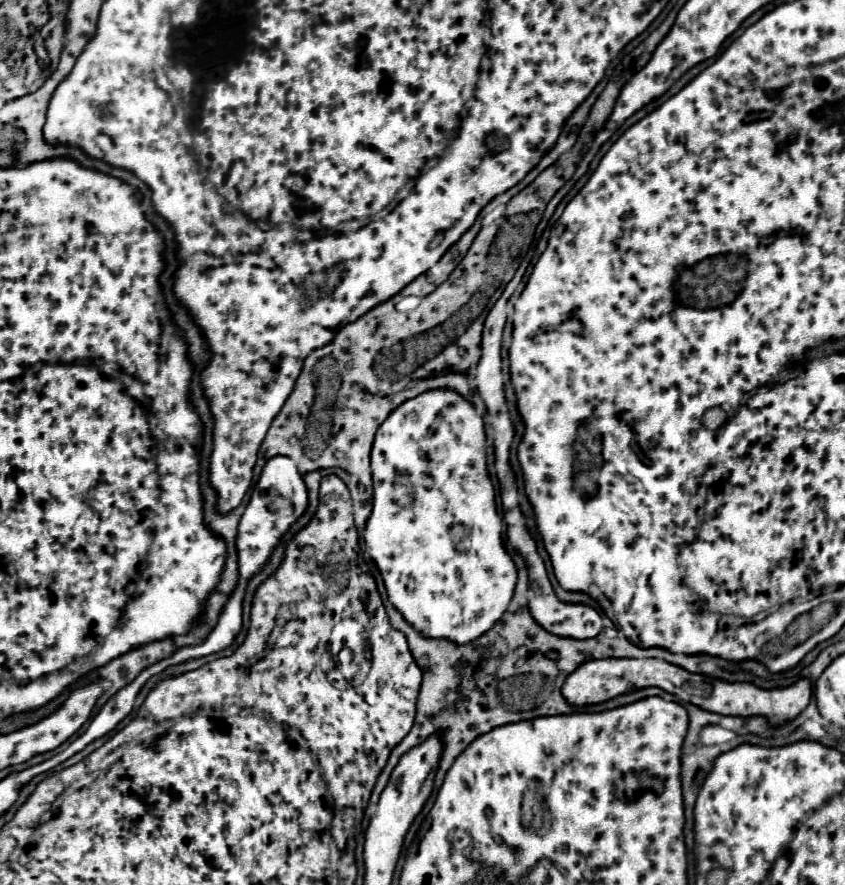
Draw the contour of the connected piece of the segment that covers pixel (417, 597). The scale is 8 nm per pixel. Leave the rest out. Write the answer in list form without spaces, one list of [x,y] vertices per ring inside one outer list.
[[[431,389],[431,391],[425,391],[425,393],[417,395],[417,397],[401,403],[383,421],[383,425],[377,429],[370,453],[373,503],[371,517],[367,519],[365,531],[363,532],[364,545],[362,544],[361,546],[359,542],[359,546],[364,561],[367,563],[368,571],[375,579],[380,597],[383,591],[385,591],[389,601],[395,605],[395,609],[421,635],[425,635],[425,637],[445,637],[445,639],[455,641],[459,645],[473,641],[475,637],[483,635],[491,625],[495,625],[499,621],[499,617],[509,607],[509,601],[511,601],[513,591],[515,591],[515,581],[517,581],[515,563],[511,561],[511,557],[509,557],[509,553],[507,553],[507,549],[503,545],[503,537],[501,537],[503,519],[497,513],[495,487],[493,487],[493,481],[491,481],[491,477],[487,473],[485,441],[487,441],[487,433],[485,433],[483,417],[481,417],[481,413],[465,397],[461,397],[459,393],[455,393],[451,389]]]

